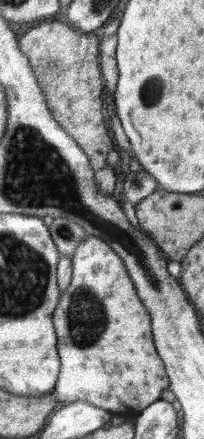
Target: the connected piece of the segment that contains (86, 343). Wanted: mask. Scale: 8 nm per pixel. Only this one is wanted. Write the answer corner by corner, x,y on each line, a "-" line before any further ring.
85,234
85,239
77,246
71,260
73,260
73,280
69,288
61,294
59,306
53,314
59,338
57,350
59,350
60,371
51,395
63,405
77,401
88,402
112,414
119,412
125,416
137,416
143,409
161,398
161,393
168,390
170,385
163,361
153,346
149,314
135,292
135,286
123,266
121,257
115,254
101,238

